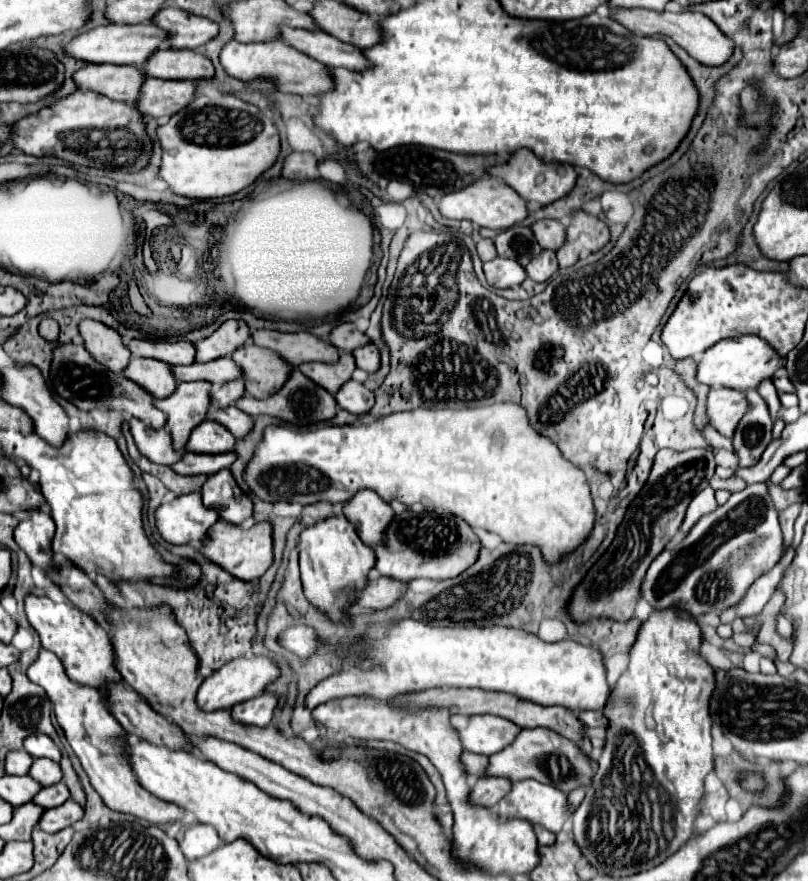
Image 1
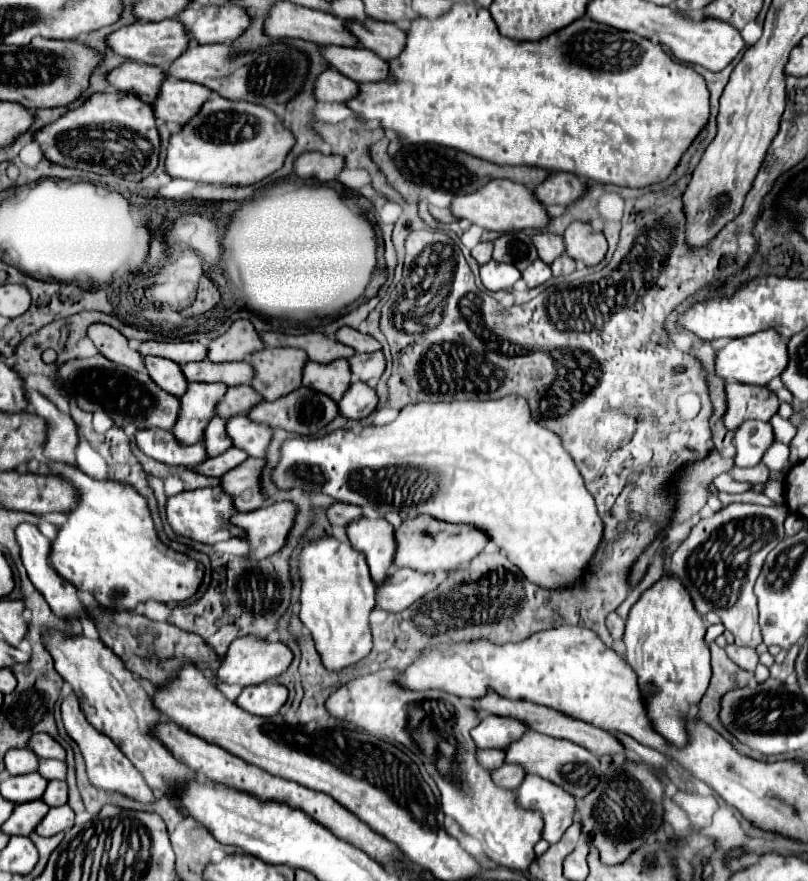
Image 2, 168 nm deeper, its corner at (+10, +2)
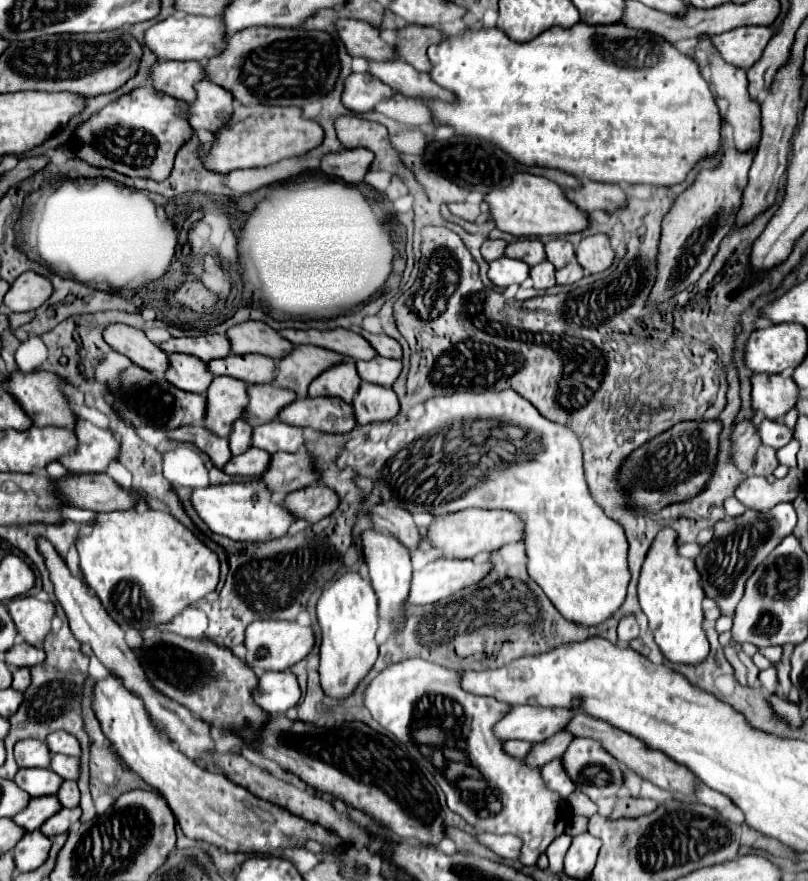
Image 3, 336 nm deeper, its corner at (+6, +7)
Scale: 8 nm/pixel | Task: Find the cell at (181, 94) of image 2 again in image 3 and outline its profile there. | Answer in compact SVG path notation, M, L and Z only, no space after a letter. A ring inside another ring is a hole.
M202 81L196 85L198 99L190 103L188 121L194 129L206 129L210 133L218 133L222 129L232 111L234 111L234 97L230 91L212 85L210 81Z

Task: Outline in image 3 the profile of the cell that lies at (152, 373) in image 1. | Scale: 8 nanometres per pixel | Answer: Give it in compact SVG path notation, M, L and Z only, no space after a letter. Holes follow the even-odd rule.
M172 353L170 355L170 369L166 371L166 379L182 389L182 391L190 391L190 393L204 393L214 375L208 369L208 363L204 363L202 359L194 357L194 355L180 355L180 353Z

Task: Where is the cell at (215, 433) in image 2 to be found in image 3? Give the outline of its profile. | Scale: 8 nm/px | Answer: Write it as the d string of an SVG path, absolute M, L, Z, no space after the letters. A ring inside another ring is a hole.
M238 419L232 427L232 433L228 437L230 441L230 449L232 449L232 455L240 455L244 453L246 449L250 449L252 445L252 427L244 421L244 419Z

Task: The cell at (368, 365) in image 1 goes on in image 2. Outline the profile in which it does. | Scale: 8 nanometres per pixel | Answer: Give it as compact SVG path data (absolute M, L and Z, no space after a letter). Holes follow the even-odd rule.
M378 350L378 352L354 354L352 358L348 358L348 364L350 364L354 378L358 378L360 382L370 382L382 376L386 360L384 360L384 354Z

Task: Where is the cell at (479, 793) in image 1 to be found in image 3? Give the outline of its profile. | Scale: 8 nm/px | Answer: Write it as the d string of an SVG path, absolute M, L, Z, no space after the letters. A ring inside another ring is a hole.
M560 731L560 733L556 733L556 737L550 737L548 741L536 743L536 745L532 747L530 755L526 757L526 763L528 763L528 765L542 767L542 765L546 765L546 763L552 761L552 759L562 757L564 749L568 749L568 745L570 745L572 739L574 739L574 733L570 733L570 731Z

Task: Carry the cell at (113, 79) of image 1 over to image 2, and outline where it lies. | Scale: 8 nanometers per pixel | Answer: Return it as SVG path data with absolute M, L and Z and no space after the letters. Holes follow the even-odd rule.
M124 62L112 72L108 72L106 76L106 82L110 88L118 92L134 94L146 104L152 102L152 98L156 98L156 90L164 80L166 80L164 70L160 70L158 66L148 66L140 62Z

